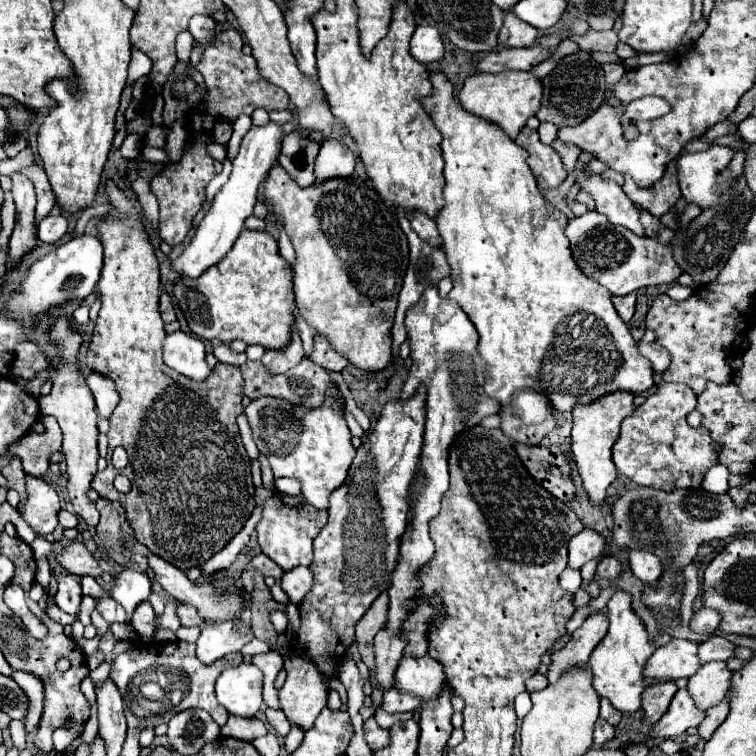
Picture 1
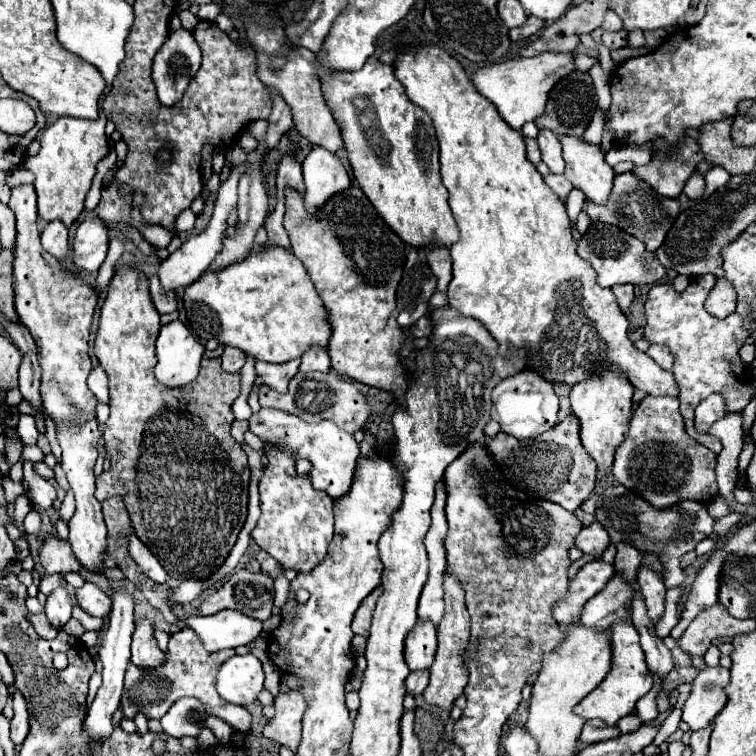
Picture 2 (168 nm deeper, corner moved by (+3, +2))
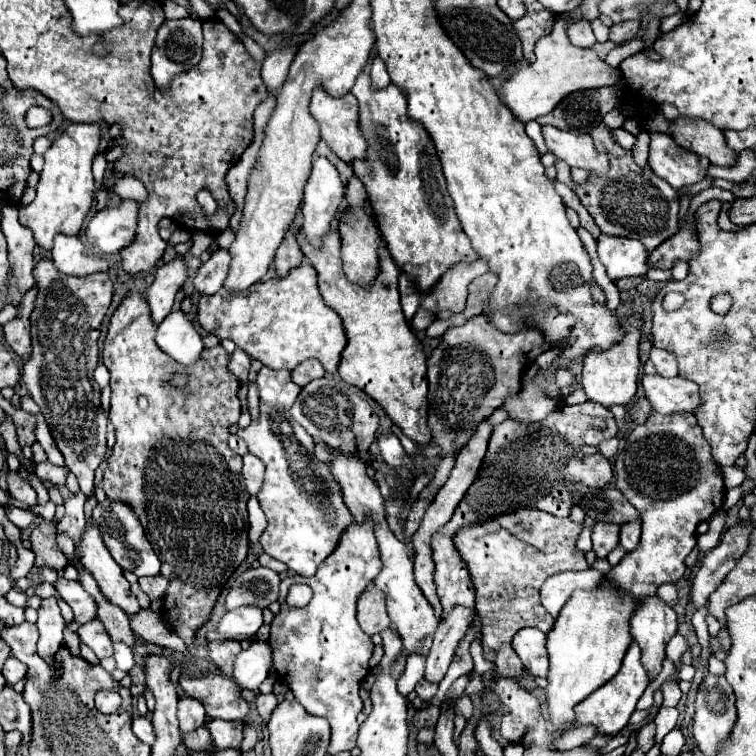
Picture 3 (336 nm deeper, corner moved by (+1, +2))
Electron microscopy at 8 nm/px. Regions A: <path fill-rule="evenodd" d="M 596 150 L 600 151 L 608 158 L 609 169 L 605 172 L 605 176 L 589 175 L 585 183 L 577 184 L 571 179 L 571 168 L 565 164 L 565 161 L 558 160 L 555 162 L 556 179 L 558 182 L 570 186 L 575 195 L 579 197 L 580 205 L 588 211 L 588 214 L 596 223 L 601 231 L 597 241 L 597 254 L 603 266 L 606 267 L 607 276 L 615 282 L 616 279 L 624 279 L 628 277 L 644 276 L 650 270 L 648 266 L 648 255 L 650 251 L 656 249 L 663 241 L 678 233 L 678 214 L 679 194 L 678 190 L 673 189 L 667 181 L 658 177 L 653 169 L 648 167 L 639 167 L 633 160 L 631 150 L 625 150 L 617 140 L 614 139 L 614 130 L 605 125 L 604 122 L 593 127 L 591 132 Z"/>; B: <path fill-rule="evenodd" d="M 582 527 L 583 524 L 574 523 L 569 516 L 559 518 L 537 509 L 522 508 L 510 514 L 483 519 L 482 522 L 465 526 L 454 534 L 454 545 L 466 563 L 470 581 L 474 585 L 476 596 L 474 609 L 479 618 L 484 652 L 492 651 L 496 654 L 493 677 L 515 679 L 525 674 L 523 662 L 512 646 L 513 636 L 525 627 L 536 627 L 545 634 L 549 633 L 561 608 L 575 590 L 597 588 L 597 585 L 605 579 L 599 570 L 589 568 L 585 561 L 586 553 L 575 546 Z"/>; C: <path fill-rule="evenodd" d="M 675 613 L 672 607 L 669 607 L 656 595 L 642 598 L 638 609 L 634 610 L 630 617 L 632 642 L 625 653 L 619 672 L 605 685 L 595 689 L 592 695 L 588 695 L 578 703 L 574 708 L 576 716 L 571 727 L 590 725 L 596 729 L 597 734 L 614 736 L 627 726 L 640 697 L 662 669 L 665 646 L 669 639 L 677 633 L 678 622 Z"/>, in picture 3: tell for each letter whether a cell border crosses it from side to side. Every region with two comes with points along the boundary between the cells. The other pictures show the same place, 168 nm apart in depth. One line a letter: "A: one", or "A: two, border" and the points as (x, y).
A: two, border (602, 234), (628, 238), (634, 236), (648, 252)
B: two, border (588, 568), (564, 570), (552, 574), (542, 583), (539, 590), (540, 603), (555, 618)
C: two, border (632, 641), (640, 649), (640, 663), (649, 682)

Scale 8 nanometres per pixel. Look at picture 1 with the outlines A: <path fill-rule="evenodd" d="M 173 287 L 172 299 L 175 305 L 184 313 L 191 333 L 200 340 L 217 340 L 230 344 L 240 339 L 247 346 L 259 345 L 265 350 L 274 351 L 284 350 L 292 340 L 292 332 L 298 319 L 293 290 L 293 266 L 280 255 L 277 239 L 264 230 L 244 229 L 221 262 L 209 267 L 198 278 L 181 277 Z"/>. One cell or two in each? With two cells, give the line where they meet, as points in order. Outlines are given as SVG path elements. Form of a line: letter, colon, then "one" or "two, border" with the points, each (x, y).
A: one

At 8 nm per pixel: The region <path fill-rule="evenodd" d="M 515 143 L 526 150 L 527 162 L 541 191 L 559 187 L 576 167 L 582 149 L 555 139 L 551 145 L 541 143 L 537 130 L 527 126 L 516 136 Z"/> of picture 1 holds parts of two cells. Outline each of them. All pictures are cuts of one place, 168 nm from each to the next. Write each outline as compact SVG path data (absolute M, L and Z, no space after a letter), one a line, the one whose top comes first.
M524 126L516 136L515 143L526 150L528 166L541 191L553 190L563 183L567 171L561 157L551 145L541 143L537 130Z
M558 138L551 143L551 147L560 155L564 169L567 171L567 175L570 175L576 167L576 161L582 153L582 149L578 148L578 145L565 143Z

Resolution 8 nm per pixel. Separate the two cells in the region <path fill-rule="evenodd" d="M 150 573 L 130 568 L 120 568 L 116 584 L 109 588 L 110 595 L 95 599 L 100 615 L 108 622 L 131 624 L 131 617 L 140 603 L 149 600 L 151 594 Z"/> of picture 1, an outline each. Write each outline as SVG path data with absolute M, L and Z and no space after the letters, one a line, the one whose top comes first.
M120 568L116 584L109 588L111 599L126 612L125 623L131 624L131 617L140 603L149 600L151 594L150 573L130 568Z
M102 595L95 599L97 609L100 615L108 622L108 624L113 623L125 623L126 612L123 610L119 603L115 603L114 599L108 597L108 595Z

